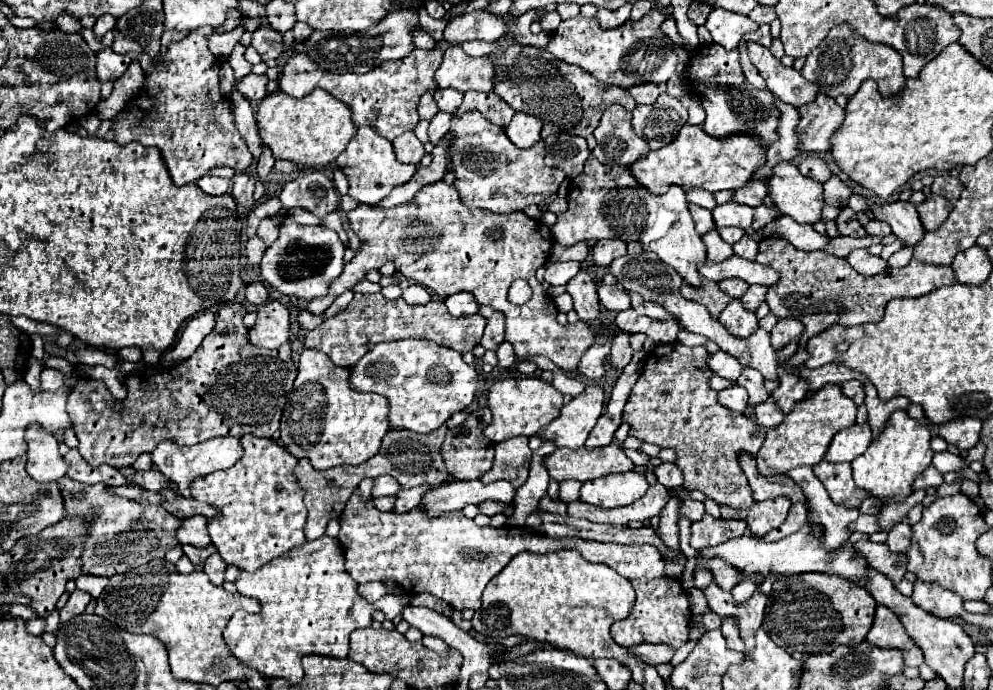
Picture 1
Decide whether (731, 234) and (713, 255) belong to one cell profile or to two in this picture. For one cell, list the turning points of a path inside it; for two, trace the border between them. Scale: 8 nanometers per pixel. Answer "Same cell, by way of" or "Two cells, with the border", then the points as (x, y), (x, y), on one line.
Two cells, with the border (716, 229), (718, 235), (720, 235), (720, 237), (727, 244), (732, 245)

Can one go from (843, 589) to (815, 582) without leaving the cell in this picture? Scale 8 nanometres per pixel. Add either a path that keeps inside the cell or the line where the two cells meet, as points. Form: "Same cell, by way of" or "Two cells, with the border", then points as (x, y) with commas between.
Same cell, by way of (829, 588)

